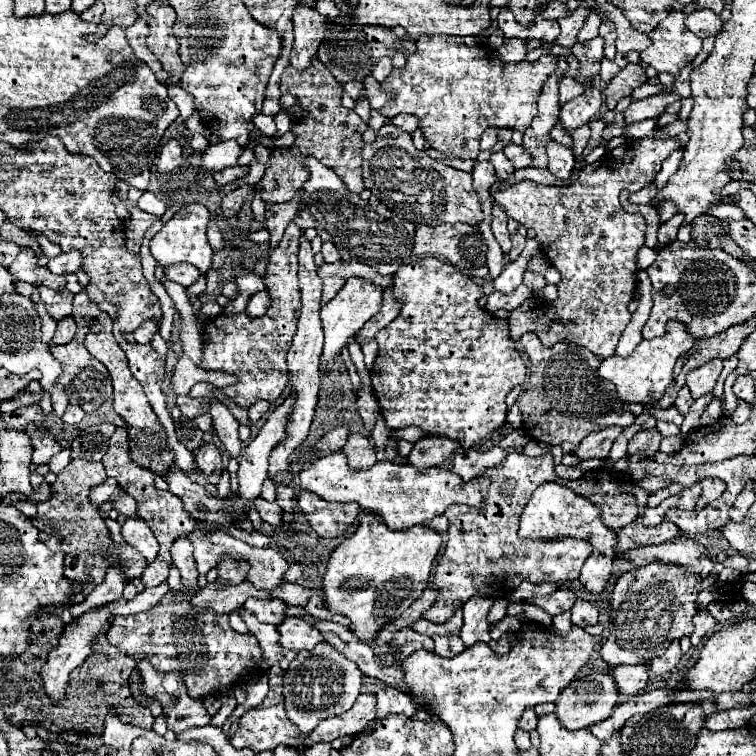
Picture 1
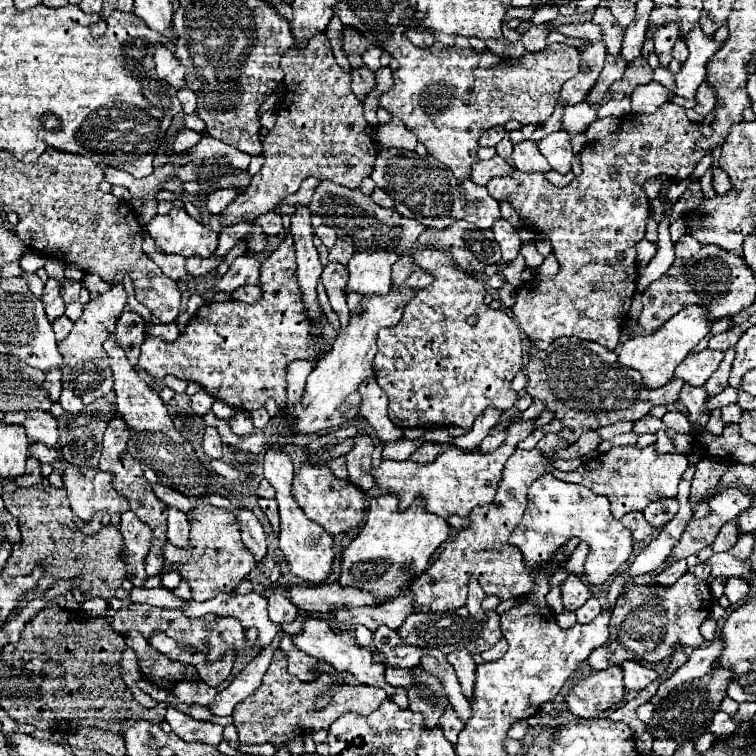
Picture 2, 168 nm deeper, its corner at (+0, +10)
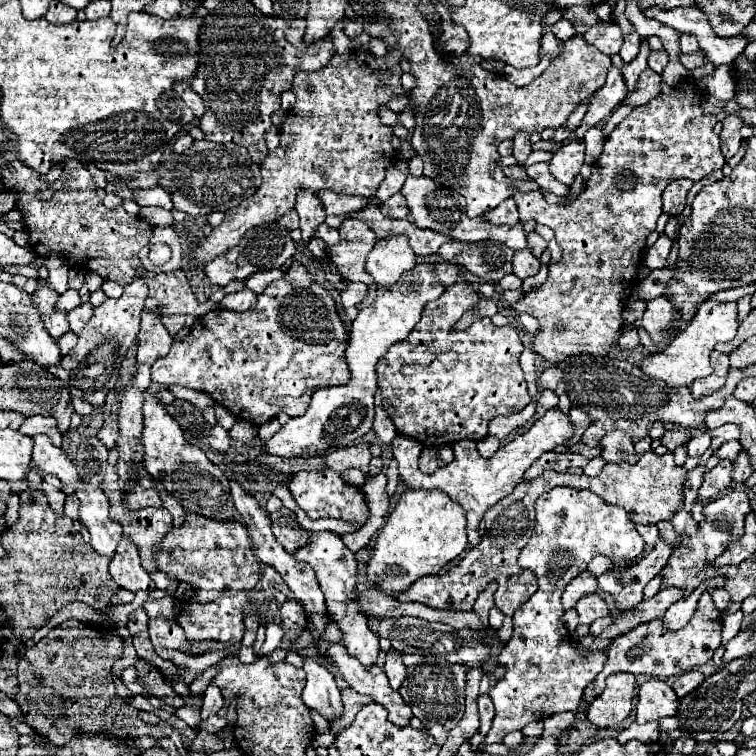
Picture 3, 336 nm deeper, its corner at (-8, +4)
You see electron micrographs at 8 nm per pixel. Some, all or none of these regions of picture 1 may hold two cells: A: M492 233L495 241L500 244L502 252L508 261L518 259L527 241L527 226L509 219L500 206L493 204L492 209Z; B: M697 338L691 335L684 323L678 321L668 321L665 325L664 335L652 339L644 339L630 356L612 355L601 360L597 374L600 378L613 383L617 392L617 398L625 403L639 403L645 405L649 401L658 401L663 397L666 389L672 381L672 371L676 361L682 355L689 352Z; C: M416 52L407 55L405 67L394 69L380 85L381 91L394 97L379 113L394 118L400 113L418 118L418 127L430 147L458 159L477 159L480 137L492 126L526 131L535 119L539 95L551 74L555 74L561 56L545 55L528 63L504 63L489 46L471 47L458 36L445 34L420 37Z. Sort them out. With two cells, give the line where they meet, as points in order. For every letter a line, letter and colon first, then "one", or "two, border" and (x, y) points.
A: two, border (509, 219), (506, 223), (506, 228), (512, 244), (506, 257)
B: one
C: one

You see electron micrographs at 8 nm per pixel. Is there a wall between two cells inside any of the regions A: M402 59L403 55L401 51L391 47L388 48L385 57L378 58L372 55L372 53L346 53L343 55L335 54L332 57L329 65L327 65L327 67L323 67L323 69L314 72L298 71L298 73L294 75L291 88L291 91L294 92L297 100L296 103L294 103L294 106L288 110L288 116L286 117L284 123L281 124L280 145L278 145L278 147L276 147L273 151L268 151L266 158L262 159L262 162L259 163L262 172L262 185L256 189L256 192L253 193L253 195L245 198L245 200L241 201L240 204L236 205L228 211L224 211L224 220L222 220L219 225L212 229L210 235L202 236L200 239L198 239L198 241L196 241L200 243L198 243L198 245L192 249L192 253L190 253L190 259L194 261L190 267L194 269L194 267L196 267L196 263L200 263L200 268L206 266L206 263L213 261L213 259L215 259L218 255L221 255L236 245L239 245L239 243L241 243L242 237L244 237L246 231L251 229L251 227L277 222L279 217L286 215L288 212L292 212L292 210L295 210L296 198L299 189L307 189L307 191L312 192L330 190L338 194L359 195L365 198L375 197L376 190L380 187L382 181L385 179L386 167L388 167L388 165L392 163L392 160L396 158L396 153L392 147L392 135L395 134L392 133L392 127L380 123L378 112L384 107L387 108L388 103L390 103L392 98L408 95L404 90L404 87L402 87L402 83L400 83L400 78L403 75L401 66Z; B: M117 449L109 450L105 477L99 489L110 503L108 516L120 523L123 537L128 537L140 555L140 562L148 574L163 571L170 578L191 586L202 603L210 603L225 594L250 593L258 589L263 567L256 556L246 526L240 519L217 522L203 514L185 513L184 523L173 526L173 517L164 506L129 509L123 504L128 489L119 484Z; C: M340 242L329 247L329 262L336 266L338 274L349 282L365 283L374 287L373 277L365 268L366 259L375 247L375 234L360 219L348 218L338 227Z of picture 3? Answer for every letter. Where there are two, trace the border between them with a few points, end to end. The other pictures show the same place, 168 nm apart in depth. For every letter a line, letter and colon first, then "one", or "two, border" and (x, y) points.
A: one
B: two, border (173, 526), (152, 548), (154, 563), (157, 569)
C: one

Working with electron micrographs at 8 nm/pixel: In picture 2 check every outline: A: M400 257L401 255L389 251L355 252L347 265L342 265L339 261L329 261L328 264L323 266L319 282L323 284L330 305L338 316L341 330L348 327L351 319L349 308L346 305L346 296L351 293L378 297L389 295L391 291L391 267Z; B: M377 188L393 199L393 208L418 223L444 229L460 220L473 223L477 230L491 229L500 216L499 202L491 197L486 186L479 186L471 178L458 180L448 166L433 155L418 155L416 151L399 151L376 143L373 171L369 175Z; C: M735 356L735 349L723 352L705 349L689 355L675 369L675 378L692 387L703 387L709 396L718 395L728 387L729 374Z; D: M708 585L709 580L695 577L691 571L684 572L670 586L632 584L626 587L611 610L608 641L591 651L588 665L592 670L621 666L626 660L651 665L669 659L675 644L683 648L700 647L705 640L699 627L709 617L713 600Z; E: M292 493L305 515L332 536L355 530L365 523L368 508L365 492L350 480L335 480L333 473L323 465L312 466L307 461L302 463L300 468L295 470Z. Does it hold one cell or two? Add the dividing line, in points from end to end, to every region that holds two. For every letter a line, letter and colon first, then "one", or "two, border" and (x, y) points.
A: two, border (347, 265), (348, 275), (344, 285), (345, 296)
B: one
C: two, border (724, 352), (718, 366), (703, 382), (703, 385)
D: one
E: one

